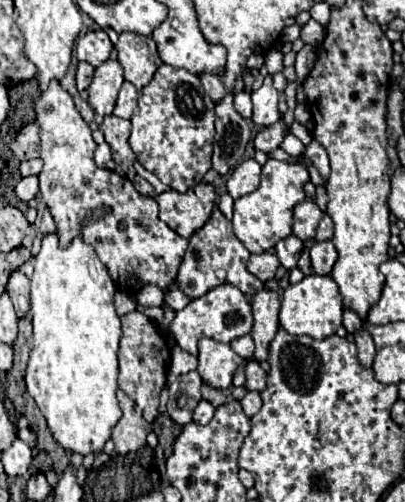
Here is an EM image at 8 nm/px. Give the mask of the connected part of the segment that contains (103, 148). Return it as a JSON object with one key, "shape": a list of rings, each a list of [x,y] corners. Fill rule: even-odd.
{"shape":[[[100,143],[100,145],[96,147],[94,159],[96,159],[98,167],[102,167],[102,169],[114,169],[114,161],[112,161],[112,155],[110,155],[110,147],[108,147],[108,143]]]}

